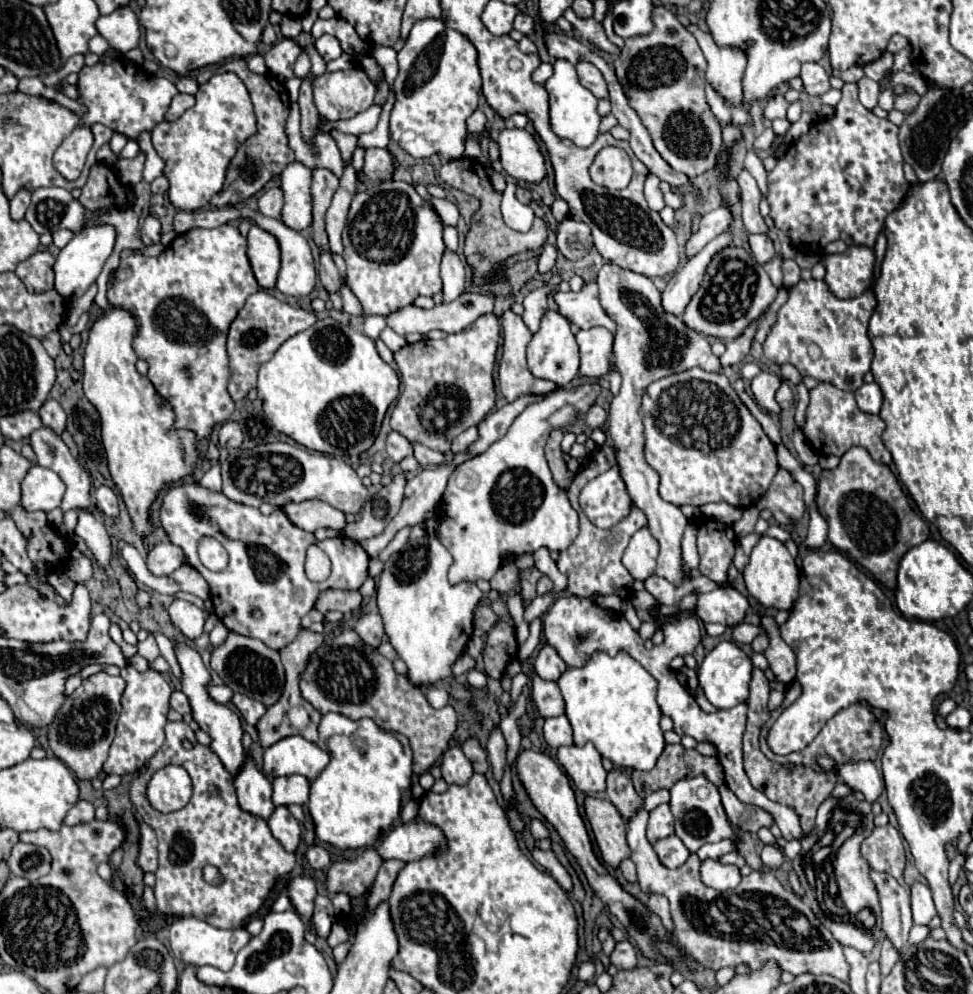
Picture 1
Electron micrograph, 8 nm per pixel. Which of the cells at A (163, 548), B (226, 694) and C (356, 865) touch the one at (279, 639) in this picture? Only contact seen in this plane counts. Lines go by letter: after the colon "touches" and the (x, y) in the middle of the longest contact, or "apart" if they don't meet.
A: touches (179, 547)
B: apart
C: apart

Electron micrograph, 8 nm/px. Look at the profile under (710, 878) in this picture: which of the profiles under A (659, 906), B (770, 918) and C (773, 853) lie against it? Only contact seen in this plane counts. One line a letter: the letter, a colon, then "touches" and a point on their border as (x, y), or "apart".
A: apart
B: touches (713, 887)
C: apart

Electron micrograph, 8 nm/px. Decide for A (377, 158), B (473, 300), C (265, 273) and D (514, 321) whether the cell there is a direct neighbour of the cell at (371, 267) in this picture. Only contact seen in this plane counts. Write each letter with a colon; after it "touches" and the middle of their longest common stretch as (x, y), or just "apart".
A: touches (381, 180)
B: touches (399, 309)
C: apart
D: apart

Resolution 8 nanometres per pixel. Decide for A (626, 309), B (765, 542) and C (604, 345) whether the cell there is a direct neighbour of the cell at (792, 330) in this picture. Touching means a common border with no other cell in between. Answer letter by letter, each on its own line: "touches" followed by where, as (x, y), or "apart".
A: apart
B: apart
C: apart

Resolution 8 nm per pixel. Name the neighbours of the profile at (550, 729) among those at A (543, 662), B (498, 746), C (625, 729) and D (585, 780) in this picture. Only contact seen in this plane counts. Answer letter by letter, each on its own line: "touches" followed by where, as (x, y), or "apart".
A: apart
B: apart
C: touches (571, 727)
D: touches (563, 745)

